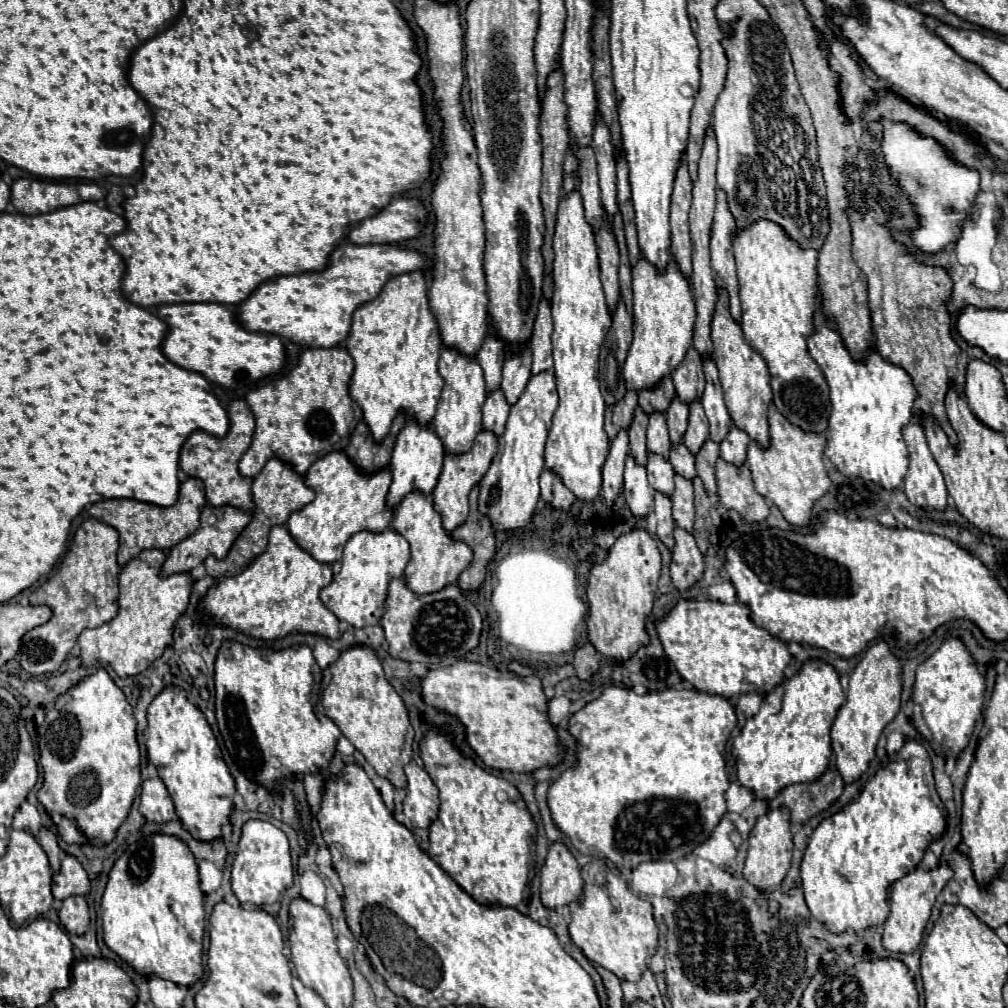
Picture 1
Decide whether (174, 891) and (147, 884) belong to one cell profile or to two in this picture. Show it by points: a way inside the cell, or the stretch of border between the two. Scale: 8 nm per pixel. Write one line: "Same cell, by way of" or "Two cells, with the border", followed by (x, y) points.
Same cell, by way of (165, 874)

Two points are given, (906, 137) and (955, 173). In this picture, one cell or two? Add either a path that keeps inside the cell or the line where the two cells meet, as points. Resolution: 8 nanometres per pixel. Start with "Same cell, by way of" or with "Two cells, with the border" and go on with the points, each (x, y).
Same cell, by way of (931, 159)

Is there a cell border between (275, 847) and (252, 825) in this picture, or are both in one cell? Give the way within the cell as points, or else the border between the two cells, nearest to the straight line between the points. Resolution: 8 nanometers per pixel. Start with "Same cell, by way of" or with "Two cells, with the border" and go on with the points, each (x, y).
Same cell, by way of (267, 834)

